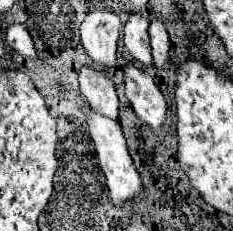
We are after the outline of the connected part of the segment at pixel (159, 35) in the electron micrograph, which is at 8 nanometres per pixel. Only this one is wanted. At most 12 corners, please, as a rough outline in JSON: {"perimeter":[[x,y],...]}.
{"perimeter":[[151,16],[151,54],[157,68],[165,64],[169,36],[165,24]]}

